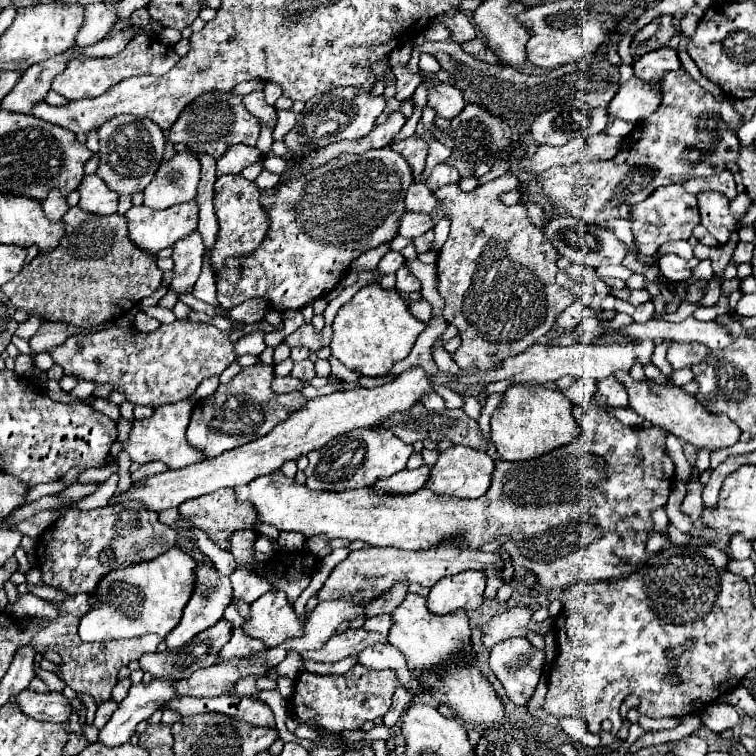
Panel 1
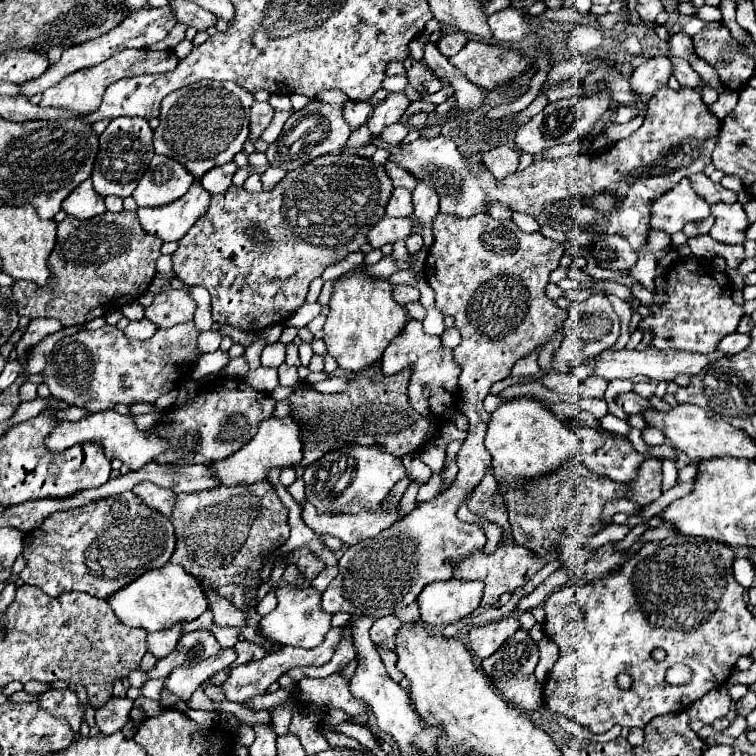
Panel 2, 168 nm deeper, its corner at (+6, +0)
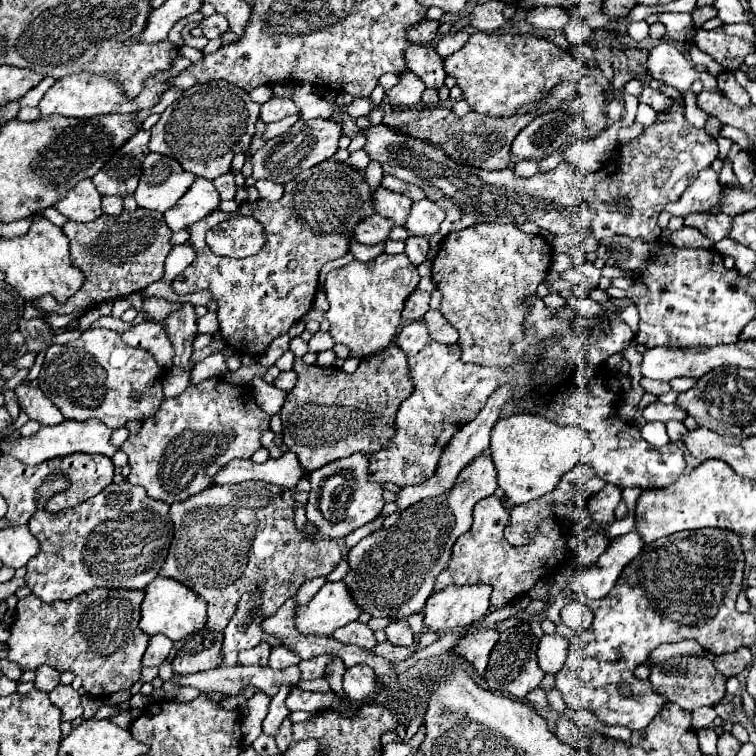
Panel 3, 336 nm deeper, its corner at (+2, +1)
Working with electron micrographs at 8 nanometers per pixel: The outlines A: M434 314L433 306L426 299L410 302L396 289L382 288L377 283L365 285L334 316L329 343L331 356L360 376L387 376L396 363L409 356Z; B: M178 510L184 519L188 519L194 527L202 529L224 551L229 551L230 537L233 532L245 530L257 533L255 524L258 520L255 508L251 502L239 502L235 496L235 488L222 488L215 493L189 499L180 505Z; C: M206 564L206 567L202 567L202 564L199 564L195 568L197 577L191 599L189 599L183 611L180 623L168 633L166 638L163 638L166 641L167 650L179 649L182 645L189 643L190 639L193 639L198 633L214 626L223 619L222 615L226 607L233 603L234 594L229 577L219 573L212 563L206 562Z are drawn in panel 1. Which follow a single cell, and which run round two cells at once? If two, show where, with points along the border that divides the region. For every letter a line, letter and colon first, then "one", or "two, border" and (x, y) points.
A: two, border (408, 301), (409, 312), (425, 324)
B: one
C: one

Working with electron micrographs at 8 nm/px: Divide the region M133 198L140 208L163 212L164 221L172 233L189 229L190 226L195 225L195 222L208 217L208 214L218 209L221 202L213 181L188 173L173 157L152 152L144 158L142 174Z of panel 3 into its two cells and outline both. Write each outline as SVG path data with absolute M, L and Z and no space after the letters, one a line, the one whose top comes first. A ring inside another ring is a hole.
M150 152L142 163L142 174L133 198L140 208L166 212L186 194L196 177L173 157Z
M196 177L192 186L175 206L163 212L164 221L172 233L189 229L195 222L203 220L208 214L217 210L220 202L220 194L213 181Z

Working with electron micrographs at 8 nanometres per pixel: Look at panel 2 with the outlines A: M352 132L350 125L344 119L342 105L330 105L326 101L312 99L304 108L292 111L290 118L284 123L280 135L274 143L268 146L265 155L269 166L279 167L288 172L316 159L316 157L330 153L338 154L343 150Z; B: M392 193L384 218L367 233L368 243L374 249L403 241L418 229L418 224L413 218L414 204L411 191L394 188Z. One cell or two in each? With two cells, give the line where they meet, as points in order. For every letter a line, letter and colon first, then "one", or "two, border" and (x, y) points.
A: one
B: two, border (386, 214), (390, 216), (412, 216)

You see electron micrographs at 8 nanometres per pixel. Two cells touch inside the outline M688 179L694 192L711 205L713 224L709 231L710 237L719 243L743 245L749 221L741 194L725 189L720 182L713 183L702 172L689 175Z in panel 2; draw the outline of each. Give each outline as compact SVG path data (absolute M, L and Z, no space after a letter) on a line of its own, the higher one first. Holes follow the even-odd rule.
M698 172L688 177L691 187L705 203L712 205L715 203L732 204L741 201L741 194L725 189L722 184L713 183L708 175Z
M742 201L732 204L712 204L711 216L713 216L713 224L709 234L712 239L730 245L743 245L745 243L749 221Z

